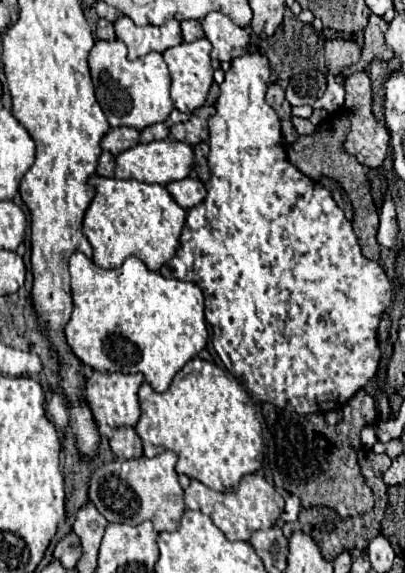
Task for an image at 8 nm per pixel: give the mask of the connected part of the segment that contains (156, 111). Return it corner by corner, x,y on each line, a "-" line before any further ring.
98,41
88,57
96,101
106,113
112,127
146,129
154,123
166,121
174,103
170,99
170,73
160,53
148,53
136,61
128,61
126,45
122,41

